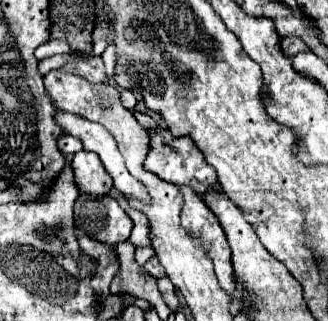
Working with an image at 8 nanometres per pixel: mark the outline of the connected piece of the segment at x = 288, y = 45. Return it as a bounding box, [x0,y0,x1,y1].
[283,38,307,56]

